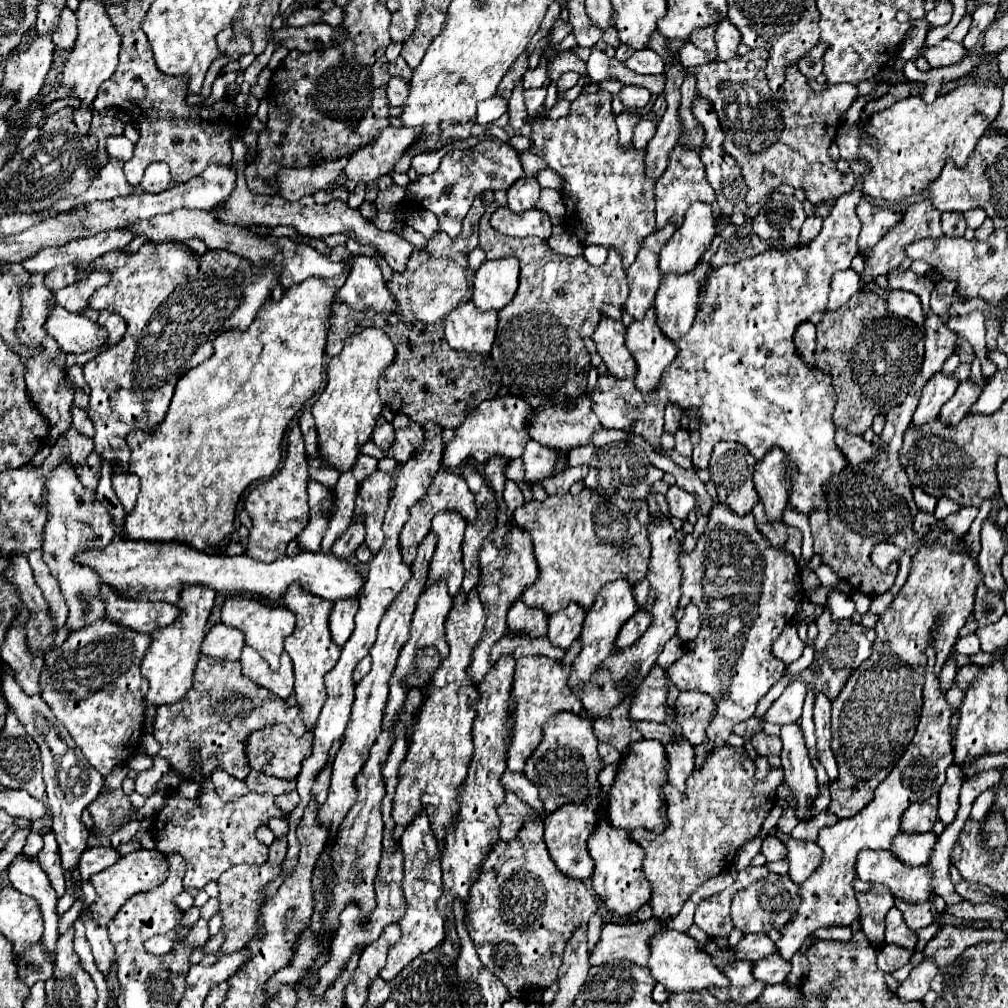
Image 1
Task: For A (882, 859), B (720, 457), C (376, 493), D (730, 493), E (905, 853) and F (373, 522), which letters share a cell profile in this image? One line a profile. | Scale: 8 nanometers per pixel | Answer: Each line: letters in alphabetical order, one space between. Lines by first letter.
A
B D
C F
E

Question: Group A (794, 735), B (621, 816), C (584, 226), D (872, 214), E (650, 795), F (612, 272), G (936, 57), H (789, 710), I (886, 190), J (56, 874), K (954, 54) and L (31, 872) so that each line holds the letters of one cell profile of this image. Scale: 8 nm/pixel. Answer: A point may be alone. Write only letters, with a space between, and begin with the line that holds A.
A
B E
C
D
F
G K
H
I
J
L

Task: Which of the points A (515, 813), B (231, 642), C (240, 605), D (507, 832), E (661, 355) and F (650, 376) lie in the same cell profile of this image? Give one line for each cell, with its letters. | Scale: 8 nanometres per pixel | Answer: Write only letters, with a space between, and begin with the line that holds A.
A D
B
C
E F

